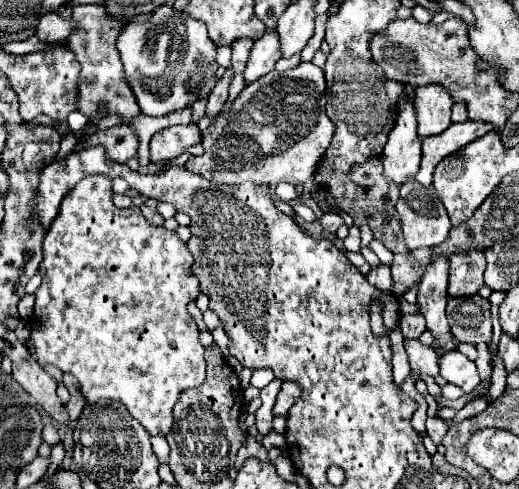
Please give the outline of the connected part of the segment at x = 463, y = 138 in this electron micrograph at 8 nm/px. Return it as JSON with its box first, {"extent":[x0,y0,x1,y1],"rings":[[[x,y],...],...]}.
{"extent":[414,120,498,186],"rings":[[[466,120],[460,124],[452,124],[442,134],[424,138],[422,140],[422,166],[420,166],[420,172],[414,176],[414,180],[424,184],[424,186],[430,186],[432,184],[432,172],[442,158],[450,156],[452,152],[464,148],[466,144],[478,140],[480,136],[484,136],[492,130],[498,130],[498,128],[490,122]]]}

